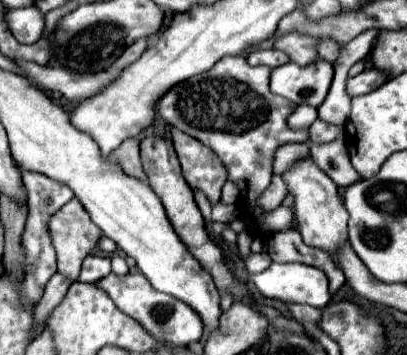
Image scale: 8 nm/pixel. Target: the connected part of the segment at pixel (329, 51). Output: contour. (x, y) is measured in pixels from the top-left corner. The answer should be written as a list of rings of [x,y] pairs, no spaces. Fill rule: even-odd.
[[[320,40],[318,52],[320,52],[320,56],[322,56],[324,60],[334,62],[336,56],[338,56],[338,52],[340,52],[340,44],[332,44],[332,40]]]

